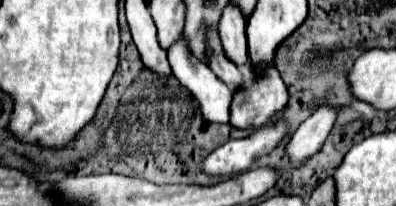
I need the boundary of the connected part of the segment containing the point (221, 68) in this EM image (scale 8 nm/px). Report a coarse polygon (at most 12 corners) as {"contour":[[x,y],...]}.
{"contour":[[208,32],[210,70],[240,90],[246,86],[242,68],[222,50],[218,32]]}

